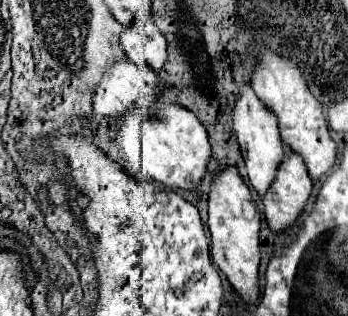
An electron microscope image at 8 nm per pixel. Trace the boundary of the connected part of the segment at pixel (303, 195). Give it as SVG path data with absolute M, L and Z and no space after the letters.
M287 151L281 167L277 167L273 187L263 197L265 217L273 231L293 225L311 195L311 187L313 181L305 171L305 161L295 151Z

